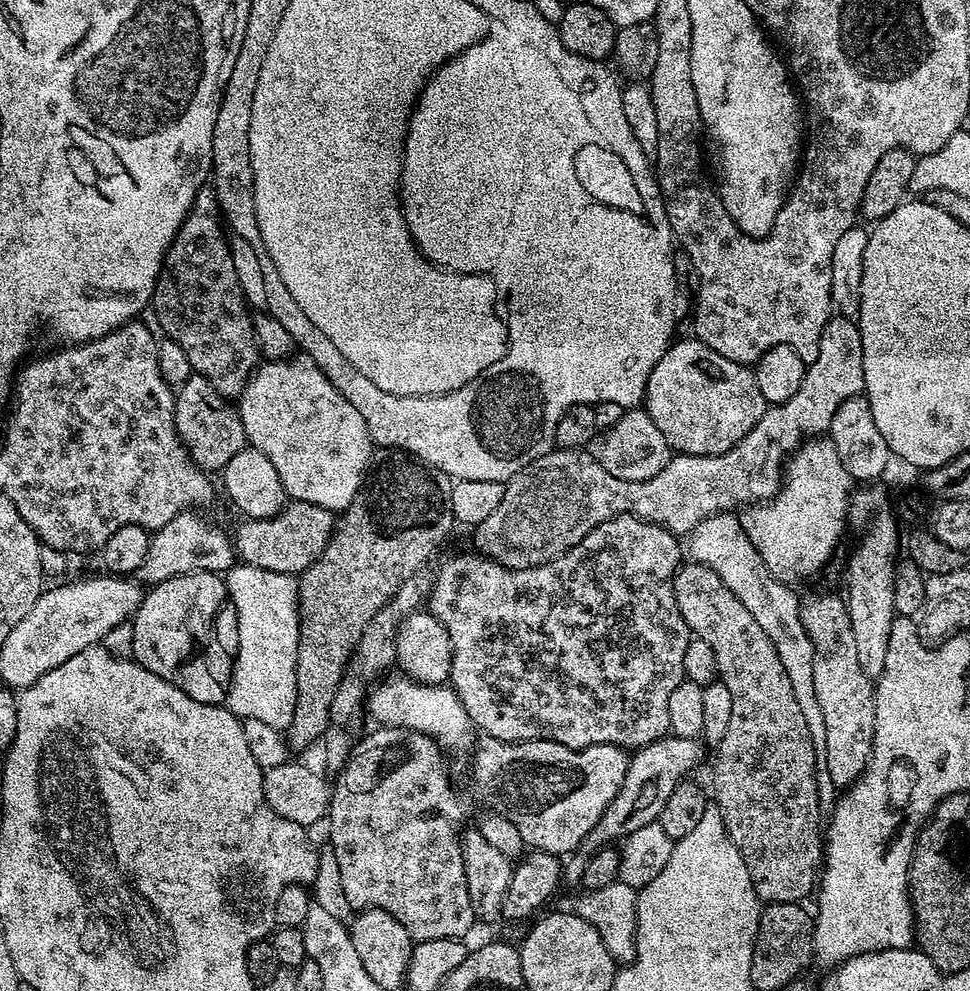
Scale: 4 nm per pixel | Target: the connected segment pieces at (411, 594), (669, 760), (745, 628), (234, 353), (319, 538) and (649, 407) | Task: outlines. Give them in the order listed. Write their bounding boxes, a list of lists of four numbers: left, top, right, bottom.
[[322,579,425,770],[566,735,705,885],[672,562,826,904],[150,186,262,398],[234,500,338,576],[642,338,765,456]]

